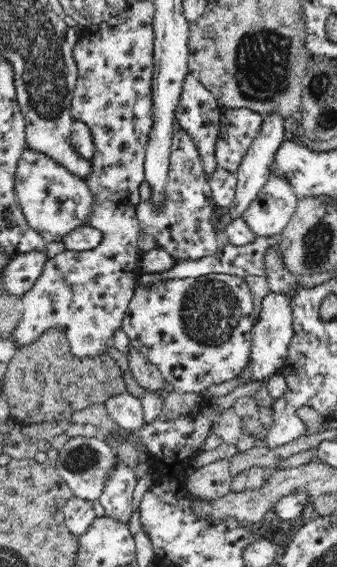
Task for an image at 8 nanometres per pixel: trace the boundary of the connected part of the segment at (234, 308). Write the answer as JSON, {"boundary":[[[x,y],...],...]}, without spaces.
{"boundary":[[[207,274],[207,276],[198,276],[185,278],[183,280],[167,280],[159,284],[151,284],[149,288],[139,286],[135,288],[124,317],[122,318],[122,328],[126,332],[130,343],[138,352],[147,358],[162,373],[162,376],[169,383],[173,383],[175,390],[181,392],[202,392],[213,384],[219,384],[234,378],[237,378],[243,372],[245,365],[249,362],[249,352],[251,352],[251,331],[255,318],[255,306],[253,305],[253,296],[249,291],[248,279],[240,276]]]}

